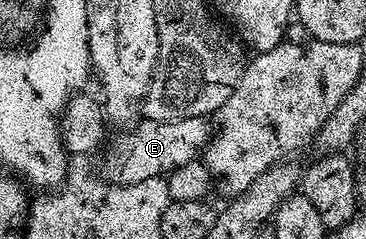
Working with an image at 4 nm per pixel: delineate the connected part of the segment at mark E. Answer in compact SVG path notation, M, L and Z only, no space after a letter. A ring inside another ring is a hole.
M203 117L186 118L176 122L144 119L131 131L117 133L120 134L113 139L112 146L111 141L107 146L109 149L104 157L104 169L108 172L106 177L111 184L129 185L142 183L151 177L164 177L172 170L197 160L210 140L210 125Z

